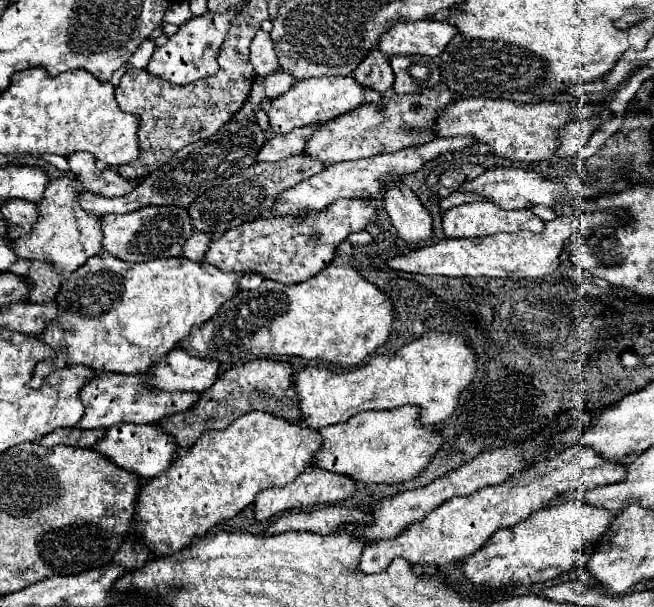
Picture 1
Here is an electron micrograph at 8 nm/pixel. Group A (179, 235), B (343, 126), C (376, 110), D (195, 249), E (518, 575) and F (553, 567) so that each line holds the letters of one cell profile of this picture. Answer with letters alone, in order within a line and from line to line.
A
B C
D
E F

